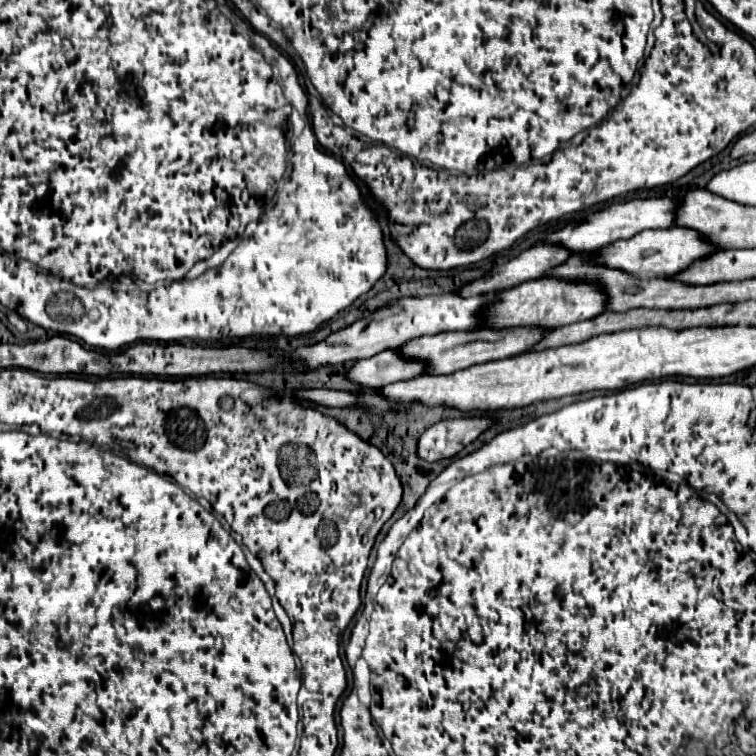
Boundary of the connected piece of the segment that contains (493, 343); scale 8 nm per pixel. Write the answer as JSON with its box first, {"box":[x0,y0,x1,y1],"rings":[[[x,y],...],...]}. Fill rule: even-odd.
{"box":[401,327,547,375],"rings":[[[511,327],[511,329],[495,329],[495,331],[493,329],[473,331],[473,333],[451,331],[451,333],[439,333],[431,337],[425,335],[421,339],[413,339],[401,347],[401,353],[407,357],[419,357],[431,363],[429,375],[447,375],[447,373],[455,373],[459,369],[465,369],[477,363],[485,363],[493,359],[507,359],[523,351],[529,351],[545,335],[547,335],[547,329],[541,329],[541,327]]]}

